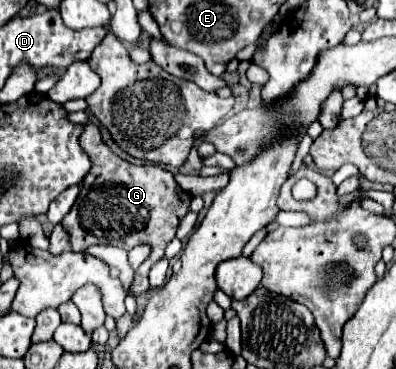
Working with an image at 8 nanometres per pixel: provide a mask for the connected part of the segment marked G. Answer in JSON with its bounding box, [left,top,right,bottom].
[62,124,192,297]

